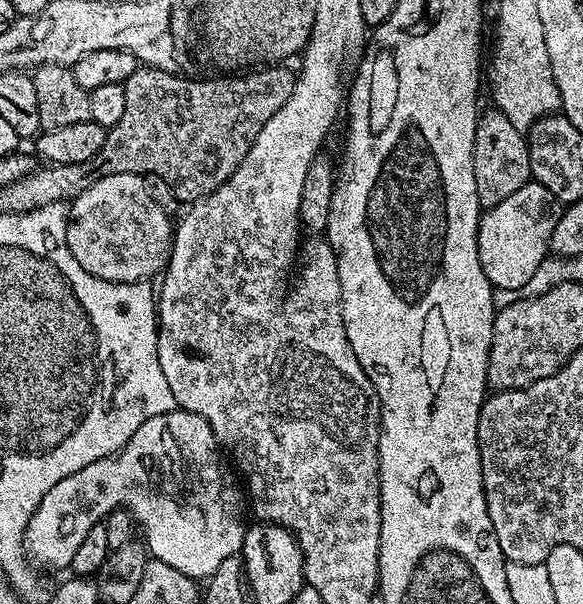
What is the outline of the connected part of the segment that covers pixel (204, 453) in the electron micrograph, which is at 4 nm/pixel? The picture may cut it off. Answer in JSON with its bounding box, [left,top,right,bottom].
[24,408,248,580]

